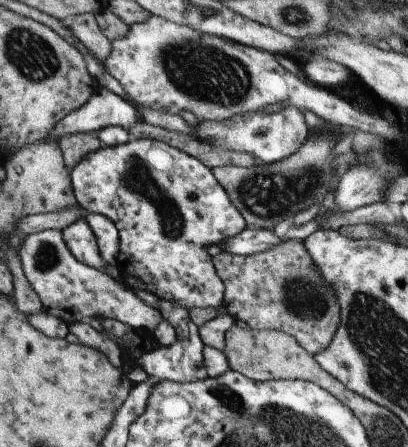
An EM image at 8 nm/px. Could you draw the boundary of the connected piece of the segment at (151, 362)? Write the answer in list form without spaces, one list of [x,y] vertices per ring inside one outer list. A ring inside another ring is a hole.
[[[117,274],[118,280],[121,281],[129,289],[143,290],[147,292],[149,296],[155,298],[157,302],[157,308],[159,308],[159,314],[173,328],[175,329],[175,344],[171,346],[164,345],[163,348],[156,348],[151,351],[139,354],[136,357],[125,357],[124,360],[128,366],[134,364],[135,368],[142,368],[148,376],[155,376],[159,380],[163,381],[173,381],[174,383],[187,383],[191,381],[198,381],[207,378],[207,372],[205,370],[205,360],[203,360],[203,347],[204,344],[199,340],[199,335],[197,334],[197,326],[189,320],[188,312],[185,308],[181,308],[179,304],[175,304],[173,300],[169,302],[167,298],[161,298],[161,296],[155,296],[155,292],[151,292],[147,288],[145,282],[141,282],[139,278],[133,278],[133,276],[123,276],[123,274]]]

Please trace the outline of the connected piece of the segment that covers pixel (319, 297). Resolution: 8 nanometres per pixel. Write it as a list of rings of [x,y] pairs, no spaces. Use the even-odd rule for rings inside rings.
[[[287,239],[283,244],[267,248],[265,252],[250,255],[233,255],[212,250],[210,261],[219,280],[223,283],[222,309],[229,315],[243,320],[250,329],[267,331],[275,329],[287,332],[310,355],[323,352],[327,348],[337,330],[339,306],[335,300],[335,292],[328,281],[324,281],[319,276],[319,272],[313,268],[311,258],[307,256],[307,250],[303,248],[299,239]]]

